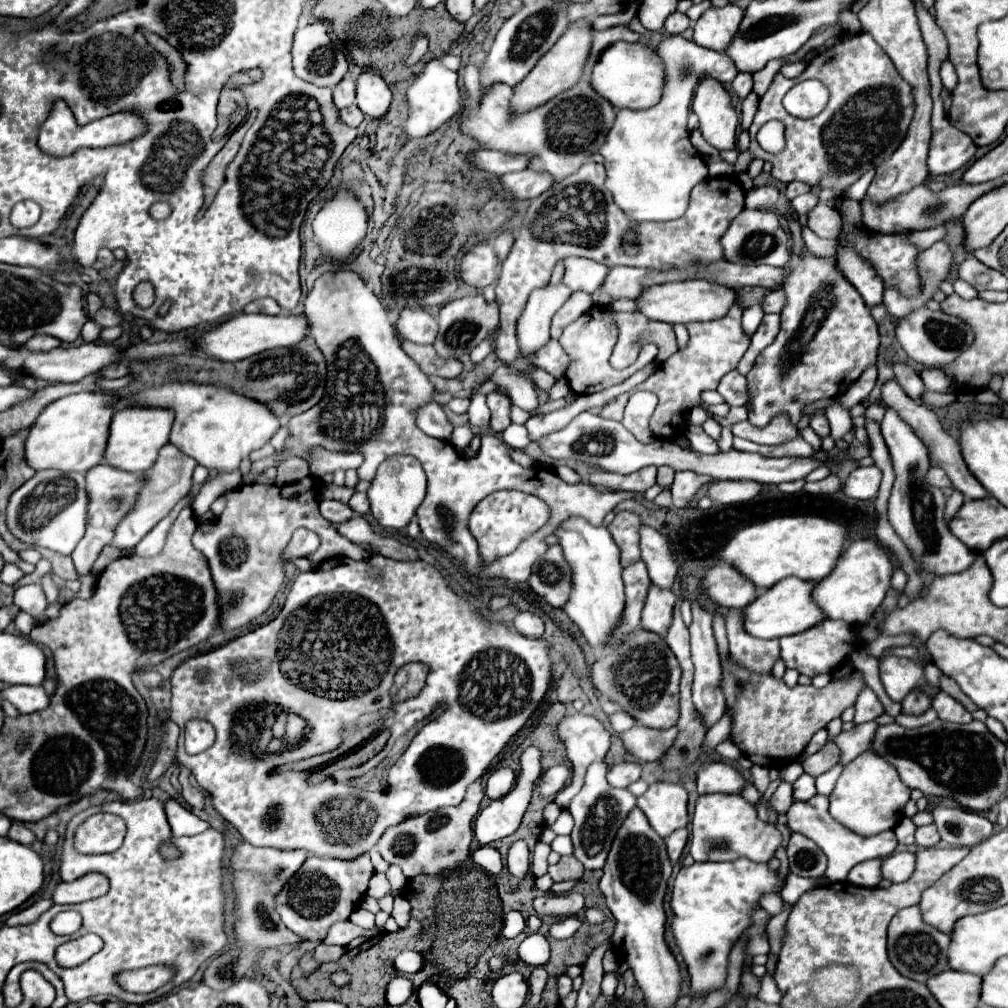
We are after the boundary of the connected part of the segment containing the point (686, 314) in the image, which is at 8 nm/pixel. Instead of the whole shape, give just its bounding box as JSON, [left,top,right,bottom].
[636,280,736,324]

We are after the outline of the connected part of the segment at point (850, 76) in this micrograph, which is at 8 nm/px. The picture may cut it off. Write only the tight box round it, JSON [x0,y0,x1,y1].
[736,32,916,194]

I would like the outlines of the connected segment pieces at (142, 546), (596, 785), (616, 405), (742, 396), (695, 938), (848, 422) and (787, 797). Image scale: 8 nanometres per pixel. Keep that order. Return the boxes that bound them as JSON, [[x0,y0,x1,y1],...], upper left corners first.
[[134,498,190,556],[568,762,636,870],[600,394,626,420],[718,370,748,406],[670,858,784,998],[824,398,853,440],[770,782,794,812]]

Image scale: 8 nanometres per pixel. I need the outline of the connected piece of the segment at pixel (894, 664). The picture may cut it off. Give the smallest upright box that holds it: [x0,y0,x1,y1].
[878,656,936,700]

